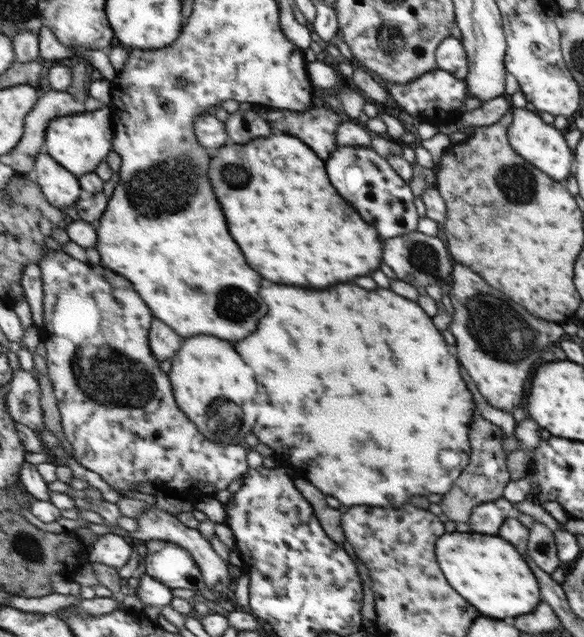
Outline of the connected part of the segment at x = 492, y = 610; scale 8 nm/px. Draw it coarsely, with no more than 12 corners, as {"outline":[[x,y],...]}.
{"outline":[[441,534],[441,573],[495,619],[537,605],[535,577],[507,541]]}

